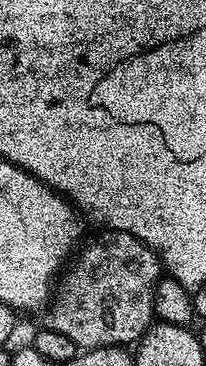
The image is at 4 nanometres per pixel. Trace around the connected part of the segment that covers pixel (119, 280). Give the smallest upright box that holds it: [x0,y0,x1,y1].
[45,230,164,350]

